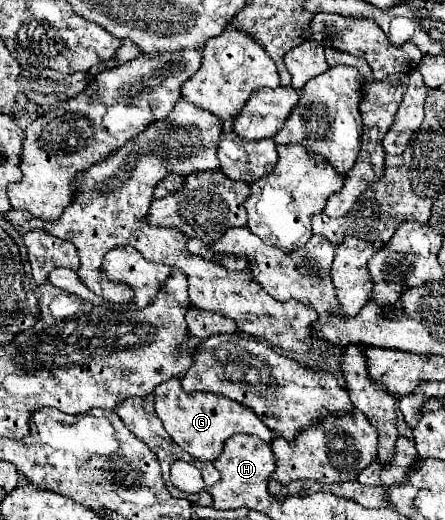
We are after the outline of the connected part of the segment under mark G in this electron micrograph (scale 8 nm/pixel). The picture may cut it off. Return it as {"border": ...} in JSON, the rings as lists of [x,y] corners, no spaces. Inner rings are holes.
{"border":[[[177,377],[155,387],[155,413],[163,421],[165,431],[189,453],[221,453],[225,441],[235,433],[255,435],[265,443],[271,443],[273,439],[273,431],[253,409],[247,409],[245,405],[227,397],[219,397],[215,393],[185,393],[181,387],[181,379]]]}

